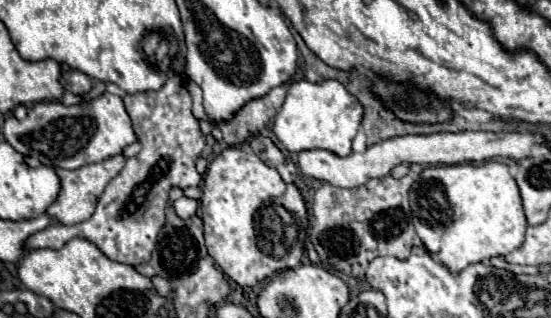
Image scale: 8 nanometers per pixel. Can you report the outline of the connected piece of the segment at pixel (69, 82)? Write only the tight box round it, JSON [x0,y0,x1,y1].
[62,71,92,95]

